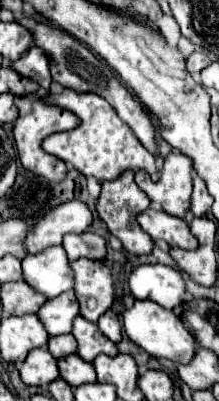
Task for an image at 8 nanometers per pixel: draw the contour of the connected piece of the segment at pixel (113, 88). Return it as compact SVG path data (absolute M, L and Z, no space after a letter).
M37 24L35 30L33 30L33 38L35 38L35 44L49 56L51 76L53 76L53 80L57 84L67 86L67 88L71 88L75 92L95 92L101 98L105 98L115 108L115 112L119 114L119 118L123 118L129 124L129 128L135 132L135 136L139 138L139 142L153 156L159 156L159 150L157 150L157 144L155 144L155 126L153 126L151 116L147 114L147 110L143 108L143 104L137 102L137 98L121 84L119 76L107 66L107 62L103 62L101 58L97 58L85 44L81 44L77 38L69 36L67 32L59 30L59 28Z

